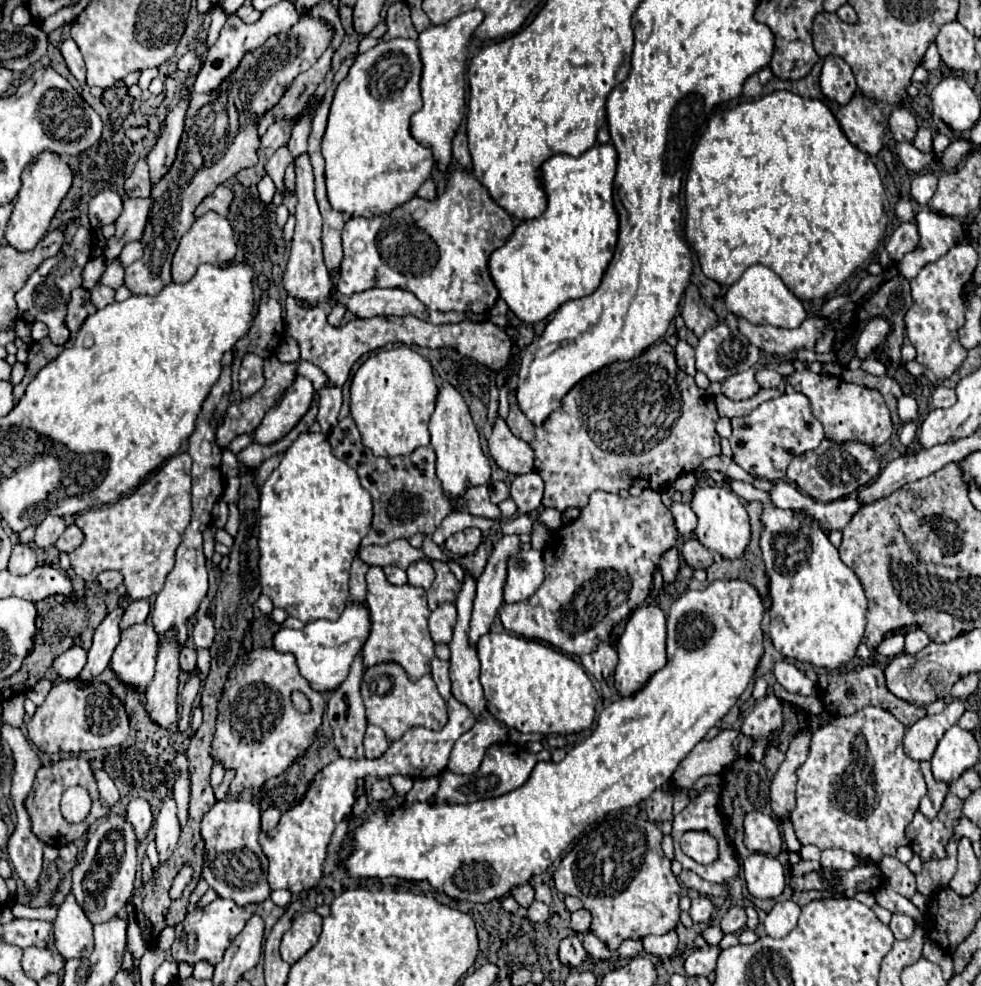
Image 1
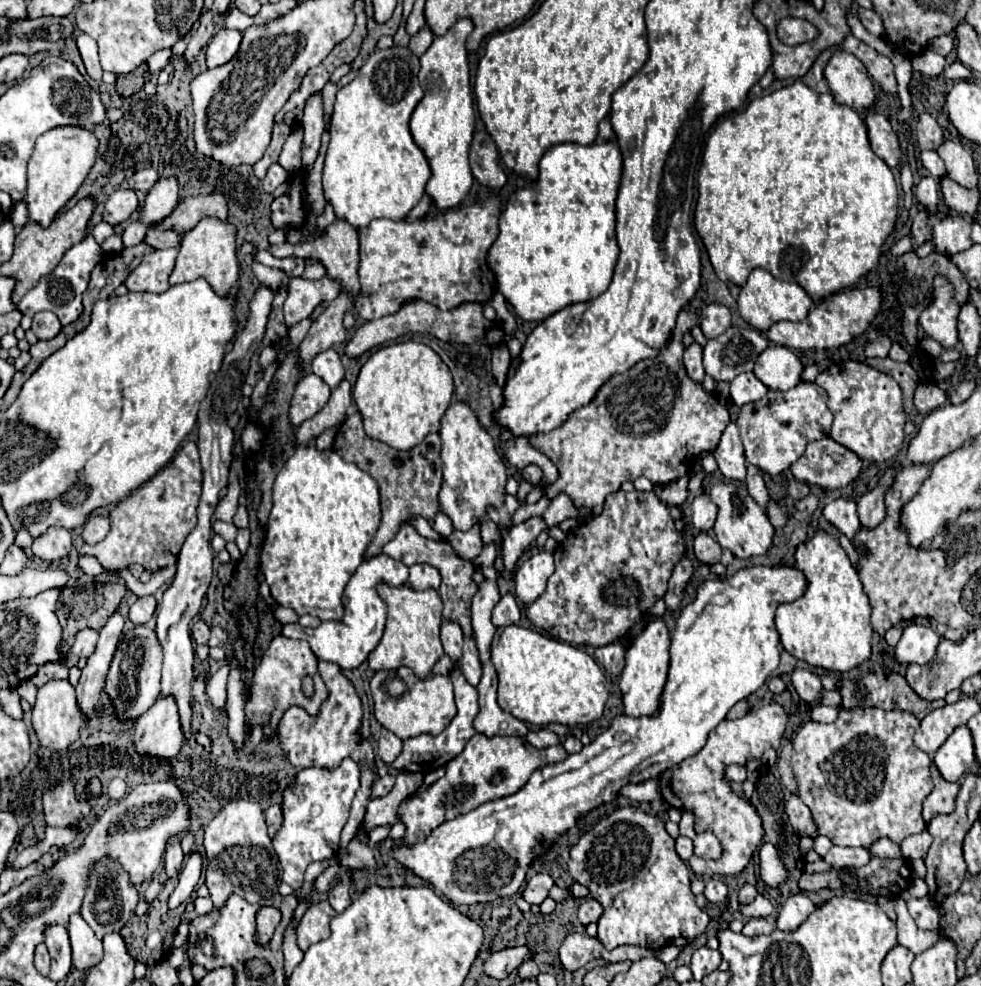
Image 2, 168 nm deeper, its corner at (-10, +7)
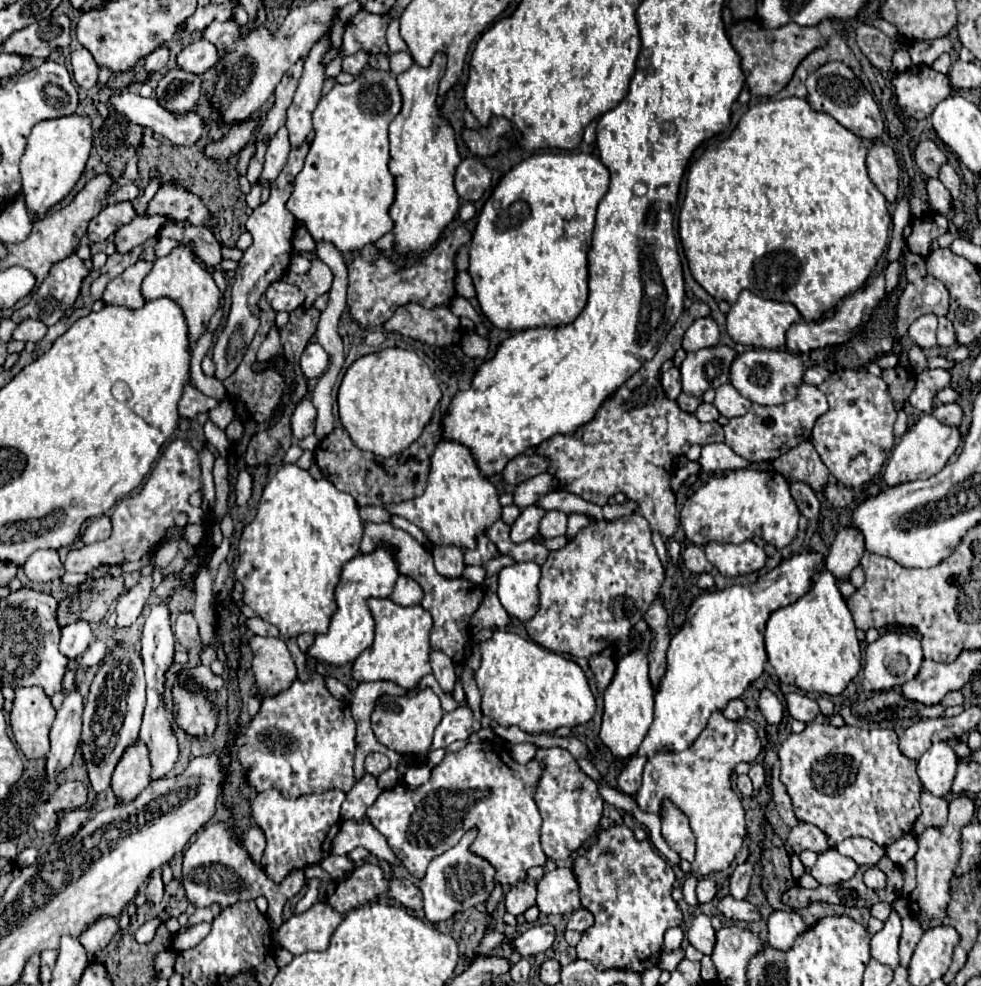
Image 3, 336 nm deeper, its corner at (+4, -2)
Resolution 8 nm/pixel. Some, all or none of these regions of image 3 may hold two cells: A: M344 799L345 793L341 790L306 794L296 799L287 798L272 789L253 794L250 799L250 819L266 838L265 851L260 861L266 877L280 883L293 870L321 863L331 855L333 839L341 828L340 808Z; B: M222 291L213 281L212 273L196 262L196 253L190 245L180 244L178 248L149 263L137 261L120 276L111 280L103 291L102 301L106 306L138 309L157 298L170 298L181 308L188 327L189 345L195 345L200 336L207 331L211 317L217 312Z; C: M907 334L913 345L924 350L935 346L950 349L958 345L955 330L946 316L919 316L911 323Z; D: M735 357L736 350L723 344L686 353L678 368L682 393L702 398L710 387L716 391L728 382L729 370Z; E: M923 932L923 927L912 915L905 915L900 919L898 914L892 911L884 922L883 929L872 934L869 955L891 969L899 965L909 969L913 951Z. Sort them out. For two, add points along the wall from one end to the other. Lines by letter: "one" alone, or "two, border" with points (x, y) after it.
A: one
B: two, border (152, 263), (140, 284), (140, 293), (146, 302)
C: two, border (938, 317), (935, 333), (938, 345)
D: one
E: two, border (902, 919), (901, 932), (897, 944), (900, 964)

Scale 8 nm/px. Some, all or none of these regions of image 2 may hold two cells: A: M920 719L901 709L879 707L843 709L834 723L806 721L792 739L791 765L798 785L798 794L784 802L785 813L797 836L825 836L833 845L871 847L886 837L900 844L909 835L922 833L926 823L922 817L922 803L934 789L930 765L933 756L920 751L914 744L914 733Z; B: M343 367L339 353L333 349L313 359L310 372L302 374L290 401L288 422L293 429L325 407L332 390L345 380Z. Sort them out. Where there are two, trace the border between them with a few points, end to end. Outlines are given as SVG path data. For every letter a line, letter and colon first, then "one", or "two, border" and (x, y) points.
A: two, border (798, 794), (808, 808), (816, 835)
B: two, border (310, 372), (318, 375), (332, 389)

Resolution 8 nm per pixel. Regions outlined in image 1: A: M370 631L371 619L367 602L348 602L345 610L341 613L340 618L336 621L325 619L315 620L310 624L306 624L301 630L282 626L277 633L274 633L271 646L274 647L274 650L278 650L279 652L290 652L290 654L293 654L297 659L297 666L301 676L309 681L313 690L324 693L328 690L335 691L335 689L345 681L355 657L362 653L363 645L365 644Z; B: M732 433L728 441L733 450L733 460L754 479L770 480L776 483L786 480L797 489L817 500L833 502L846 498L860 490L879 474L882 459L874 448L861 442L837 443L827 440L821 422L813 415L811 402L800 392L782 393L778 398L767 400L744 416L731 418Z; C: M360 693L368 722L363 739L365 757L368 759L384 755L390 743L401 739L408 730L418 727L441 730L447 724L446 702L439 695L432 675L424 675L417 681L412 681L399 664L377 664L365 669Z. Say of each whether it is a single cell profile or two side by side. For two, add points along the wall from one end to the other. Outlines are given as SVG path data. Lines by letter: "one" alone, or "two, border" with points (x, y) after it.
A: one
B: two, border (824, 437), (813, 449), (800, 453), (788, 464), (785, 470), (785, 479)
C: two, border (368, 724), (378, 725), (389, 743)

